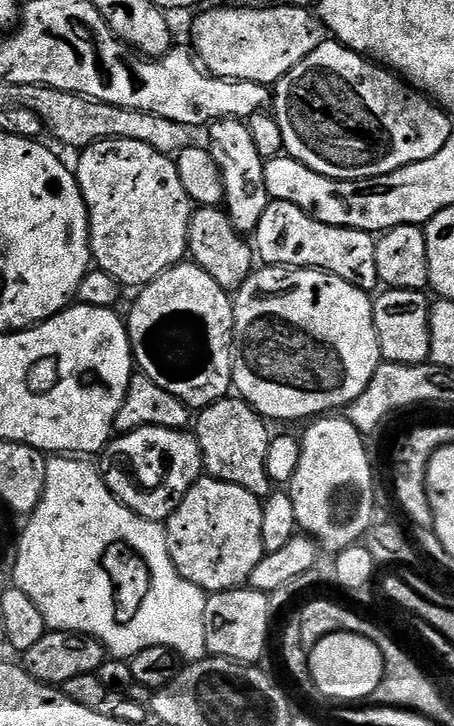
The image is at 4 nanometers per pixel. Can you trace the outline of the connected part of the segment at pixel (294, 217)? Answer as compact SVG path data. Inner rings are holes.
M269 199L254 233L254 252L264 266L317 268L329 272L369 294L381 287L374 250L377 237L371 232L330 226L306 214L294 202ZM376 288L376 289L375 289Z

